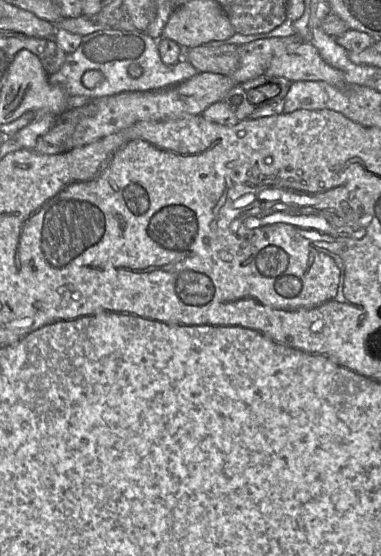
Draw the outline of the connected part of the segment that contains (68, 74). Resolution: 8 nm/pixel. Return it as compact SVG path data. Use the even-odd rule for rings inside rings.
M106 28L83 36L81 45L75 52L67 54L66 61L59 71L49 75L49 82L64 88L70 96L85 96L90 100L95 100L123 91L164 90L198 73L198 70L185 58L175 65L165 64L159 54L157 40L144 31ZM133 64L143 68L143 73L138 78L133 78L128 73L129 67ZM90 70L100 71L104 75L102 83L94 88L86 87L82 81L84 73Z

